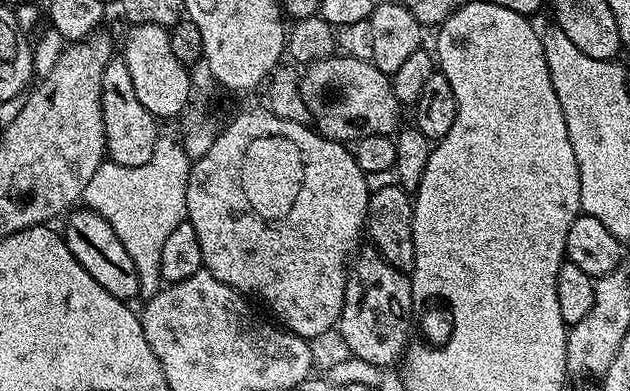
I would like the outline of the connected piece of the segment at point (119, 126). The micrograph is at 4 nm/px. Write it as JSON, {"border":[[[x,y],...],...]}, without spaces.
{"border":[[[114,58],[107,62],[103,70],[101,83],[101,109],[105,127],[105,150],[108,159],[119,166],[143,166],[155,150],[159,135],[158,121],[149,113],[147,106],[139,102],[131,74],[127,71],[127,62],[123,58]]]}

